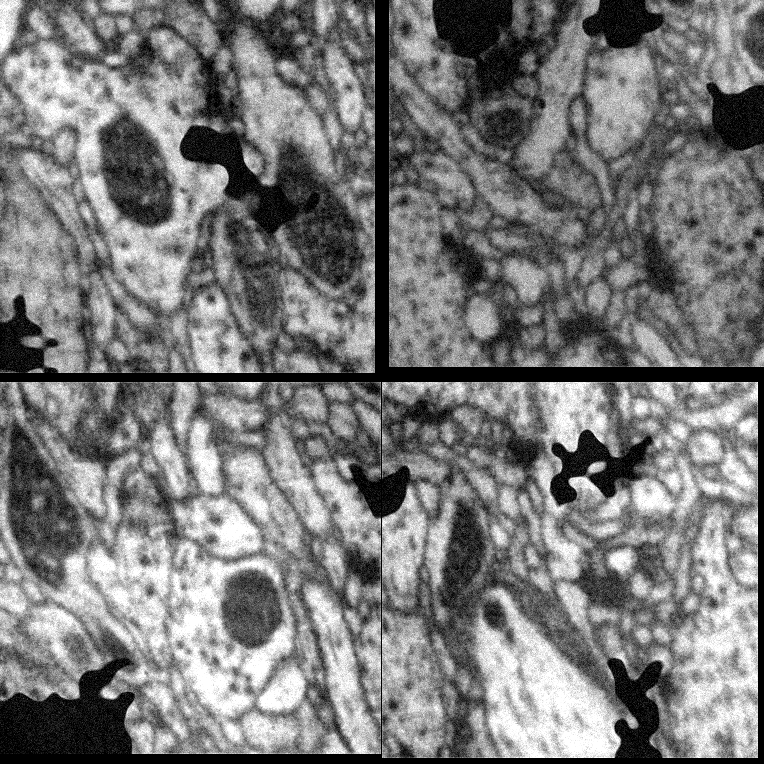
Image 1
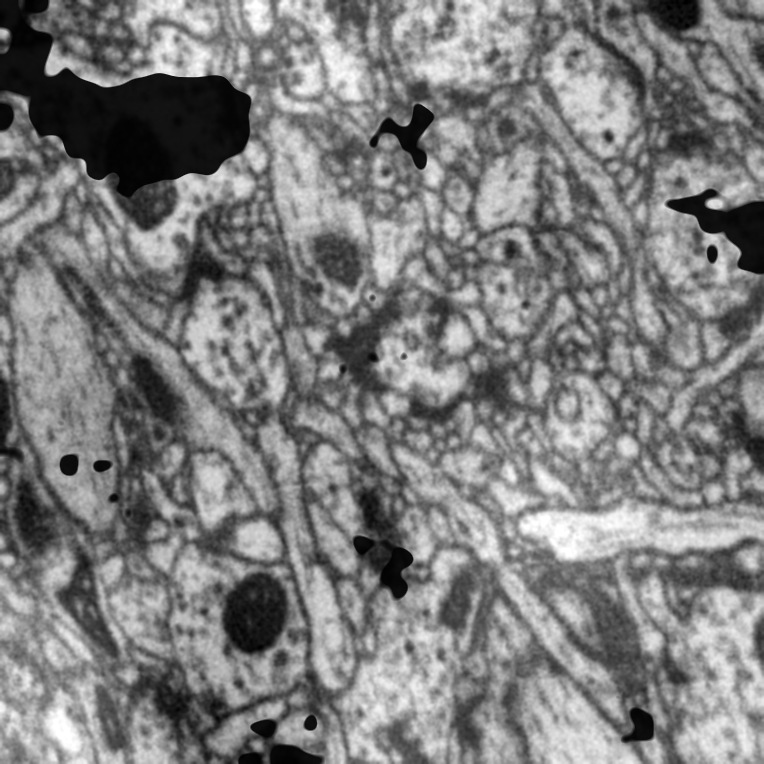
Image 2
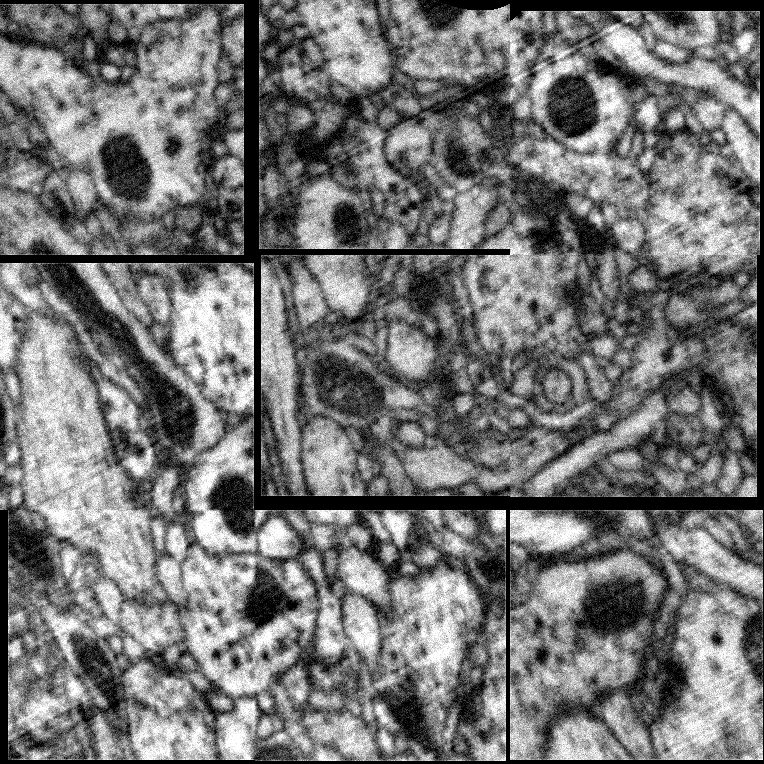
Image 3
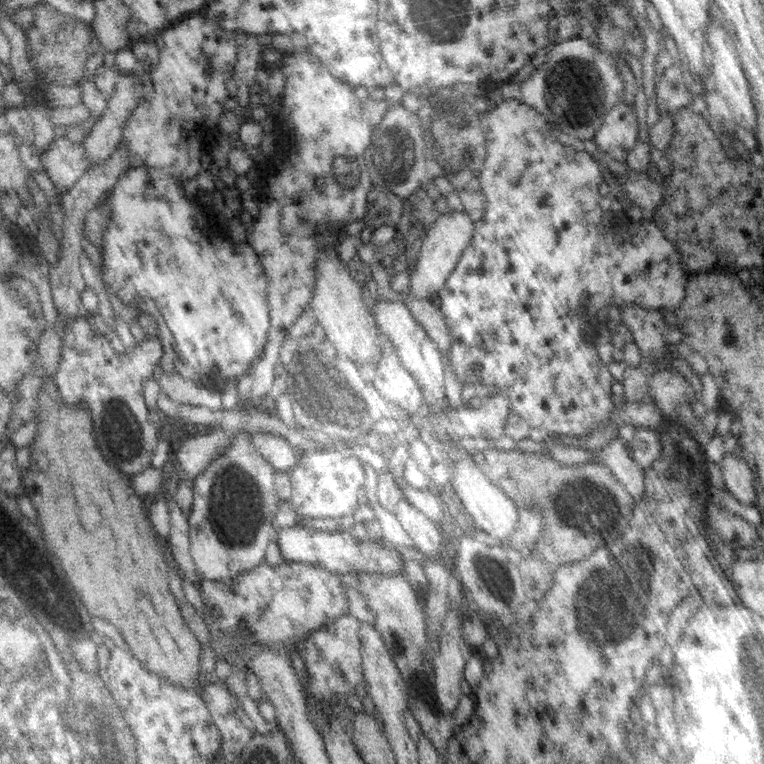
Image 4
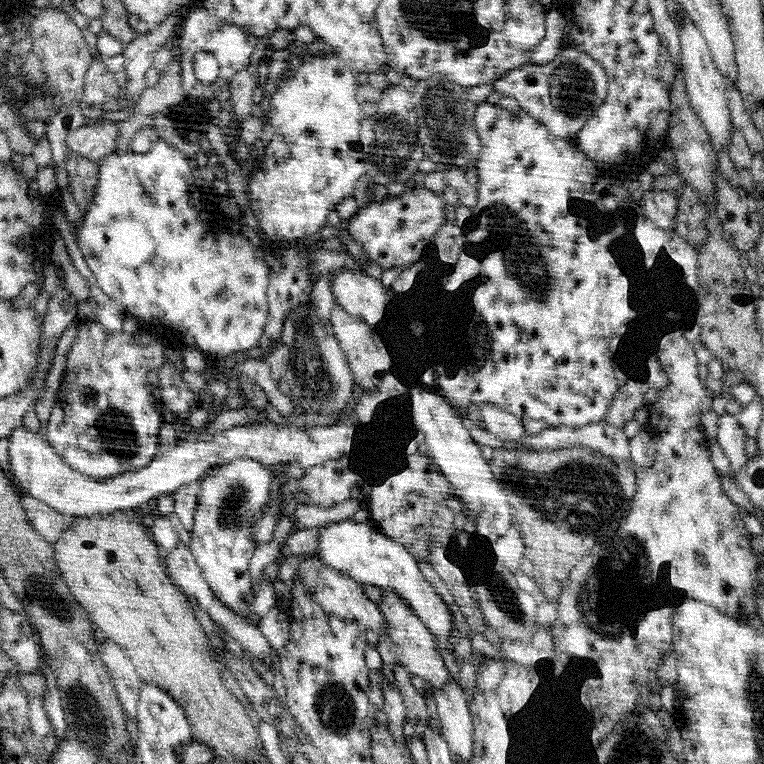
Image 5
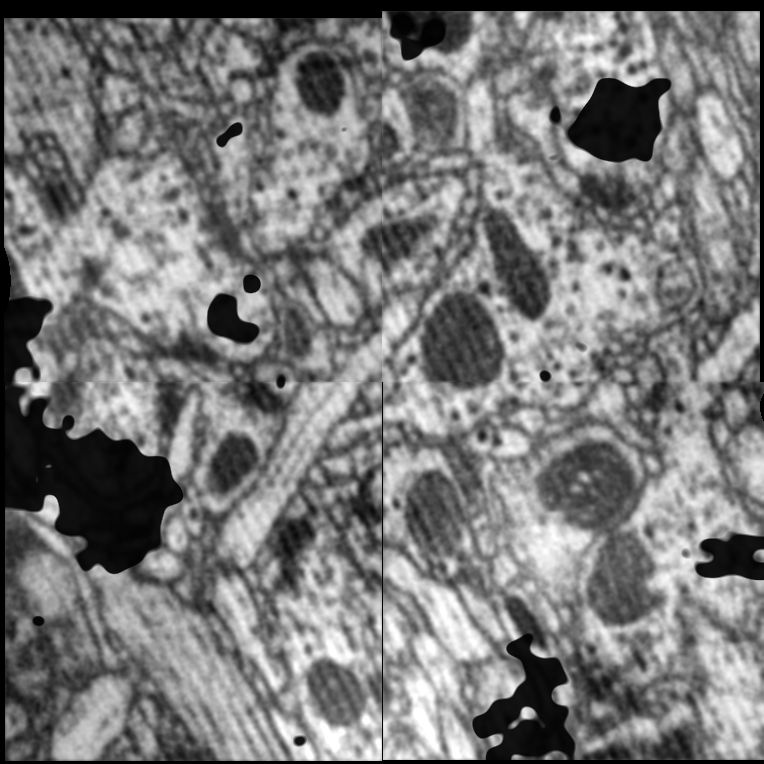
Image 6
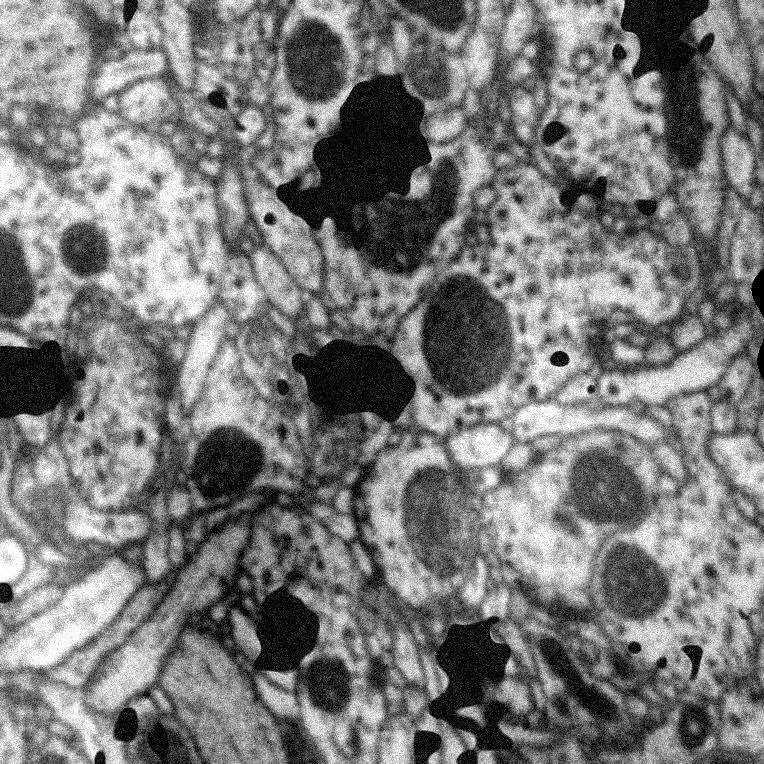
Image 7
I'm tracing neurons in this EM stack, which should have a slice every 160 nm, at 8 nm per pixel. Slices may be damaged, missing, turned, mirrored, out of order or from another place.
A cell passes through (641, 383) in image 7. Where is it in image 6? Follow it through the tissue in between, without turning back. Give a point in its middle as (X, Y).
(751, 328)

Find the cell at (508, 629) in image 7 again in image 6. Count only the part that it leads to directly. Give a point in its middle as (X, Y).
(485, 615)

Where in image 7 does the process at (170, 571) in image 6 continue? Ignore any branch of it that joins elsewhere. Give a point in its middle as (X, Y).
(88, 607)

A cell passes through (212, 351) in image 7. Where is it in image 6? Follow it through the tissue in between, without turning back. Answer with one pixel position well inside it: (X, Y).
(181, 458)

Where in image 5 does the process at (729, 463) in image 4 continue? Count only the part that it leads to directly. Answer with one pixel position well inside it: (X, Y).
(732, 436)

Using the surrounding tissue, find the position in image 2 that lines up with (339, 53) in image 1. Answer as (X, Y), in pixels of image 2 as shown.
(347, 63)

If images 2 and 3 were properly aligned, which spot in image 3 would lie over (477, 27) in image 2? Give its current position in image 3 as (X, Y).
(481, 21)

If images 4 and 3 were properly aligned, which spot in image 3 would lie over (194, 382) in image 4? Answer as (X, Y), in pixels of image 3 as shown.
(192, 390)

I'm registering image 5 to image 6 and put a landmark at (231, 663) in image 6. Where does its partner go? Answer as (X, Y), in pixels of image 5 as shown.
(227, 666)

